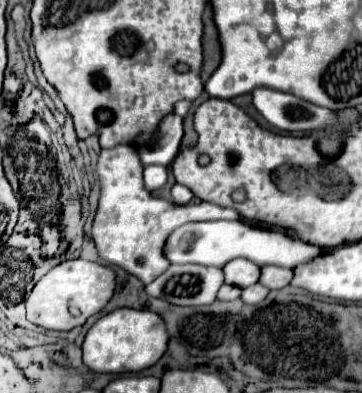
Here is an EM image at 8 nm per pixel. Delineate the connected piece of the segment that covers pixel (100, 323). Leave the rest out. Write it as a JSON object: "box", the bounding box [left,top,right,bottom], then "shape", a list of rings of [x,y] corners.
{"box":[82,309,168,373],"shape":[[[116,309],[102,315],[86,333],[82,343],[82,361],[86,367],[110,367],[96,373],[136,373],[152,367],[166,351],[168,333],[158,313],[138,309]]]}

